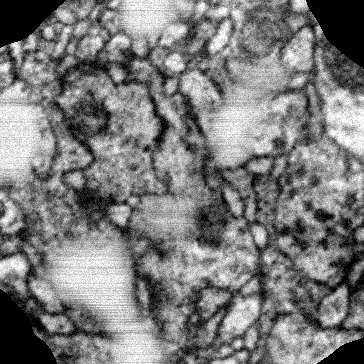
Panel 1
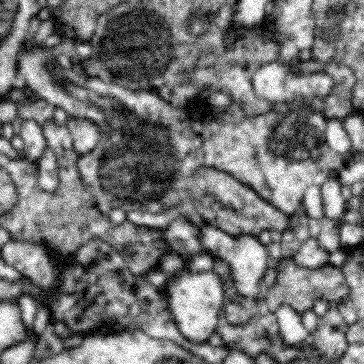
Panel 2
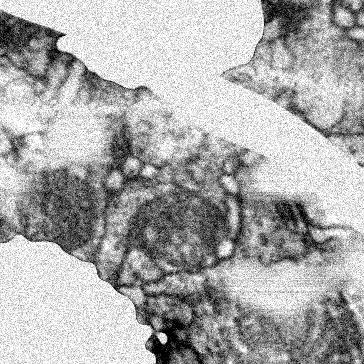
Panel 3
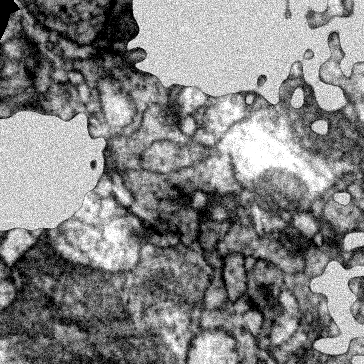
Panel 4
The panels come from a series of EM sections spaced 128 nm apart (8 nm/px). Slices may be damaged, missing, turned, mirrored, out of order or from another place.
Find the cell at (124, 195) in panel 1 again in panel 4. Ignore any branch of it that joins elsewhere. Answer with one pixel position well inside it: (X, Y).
(289, 155)

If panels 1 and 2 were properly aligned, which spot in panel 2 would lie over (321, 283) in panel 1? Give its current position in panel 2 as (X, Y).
(21, 243)

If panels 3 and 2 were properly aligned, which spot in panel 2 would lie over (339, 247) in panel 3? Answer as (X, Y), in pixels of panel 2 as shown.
(155, 331)

